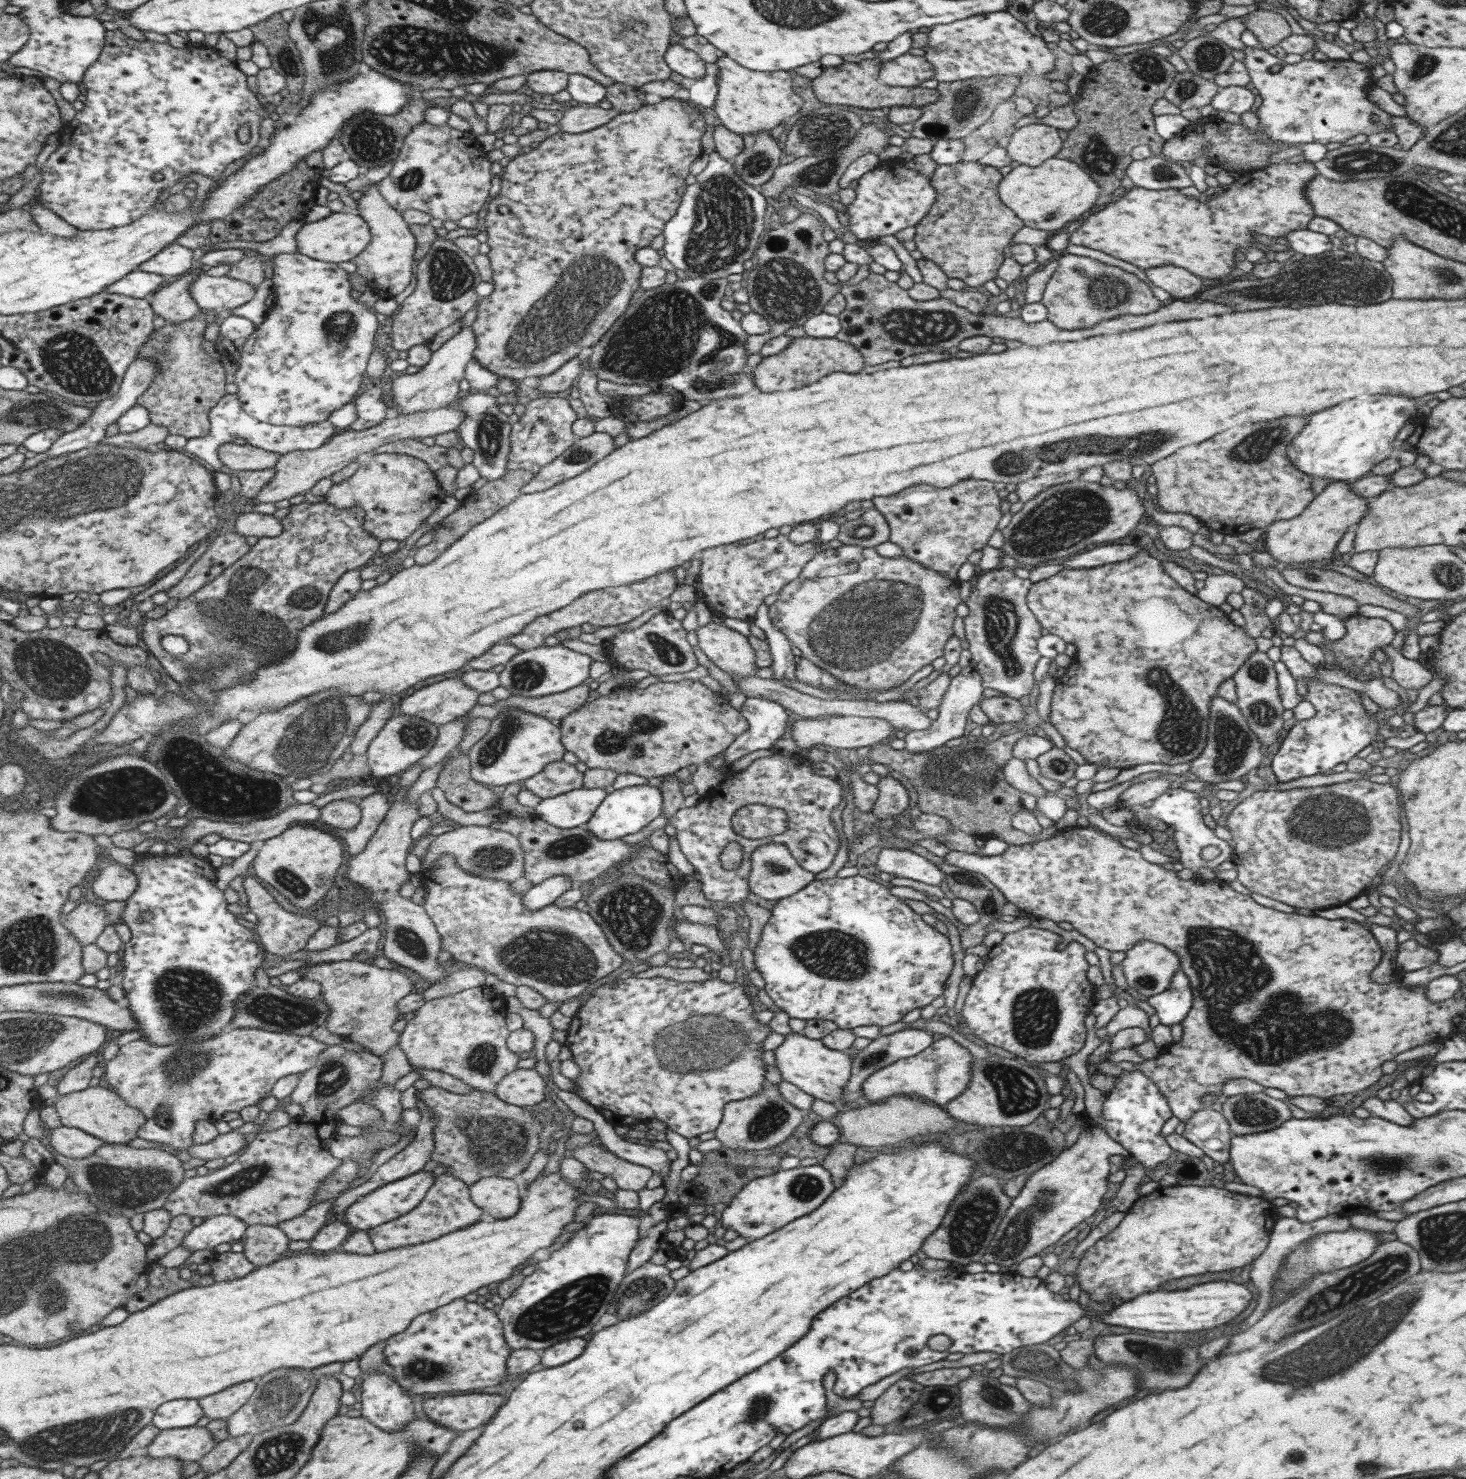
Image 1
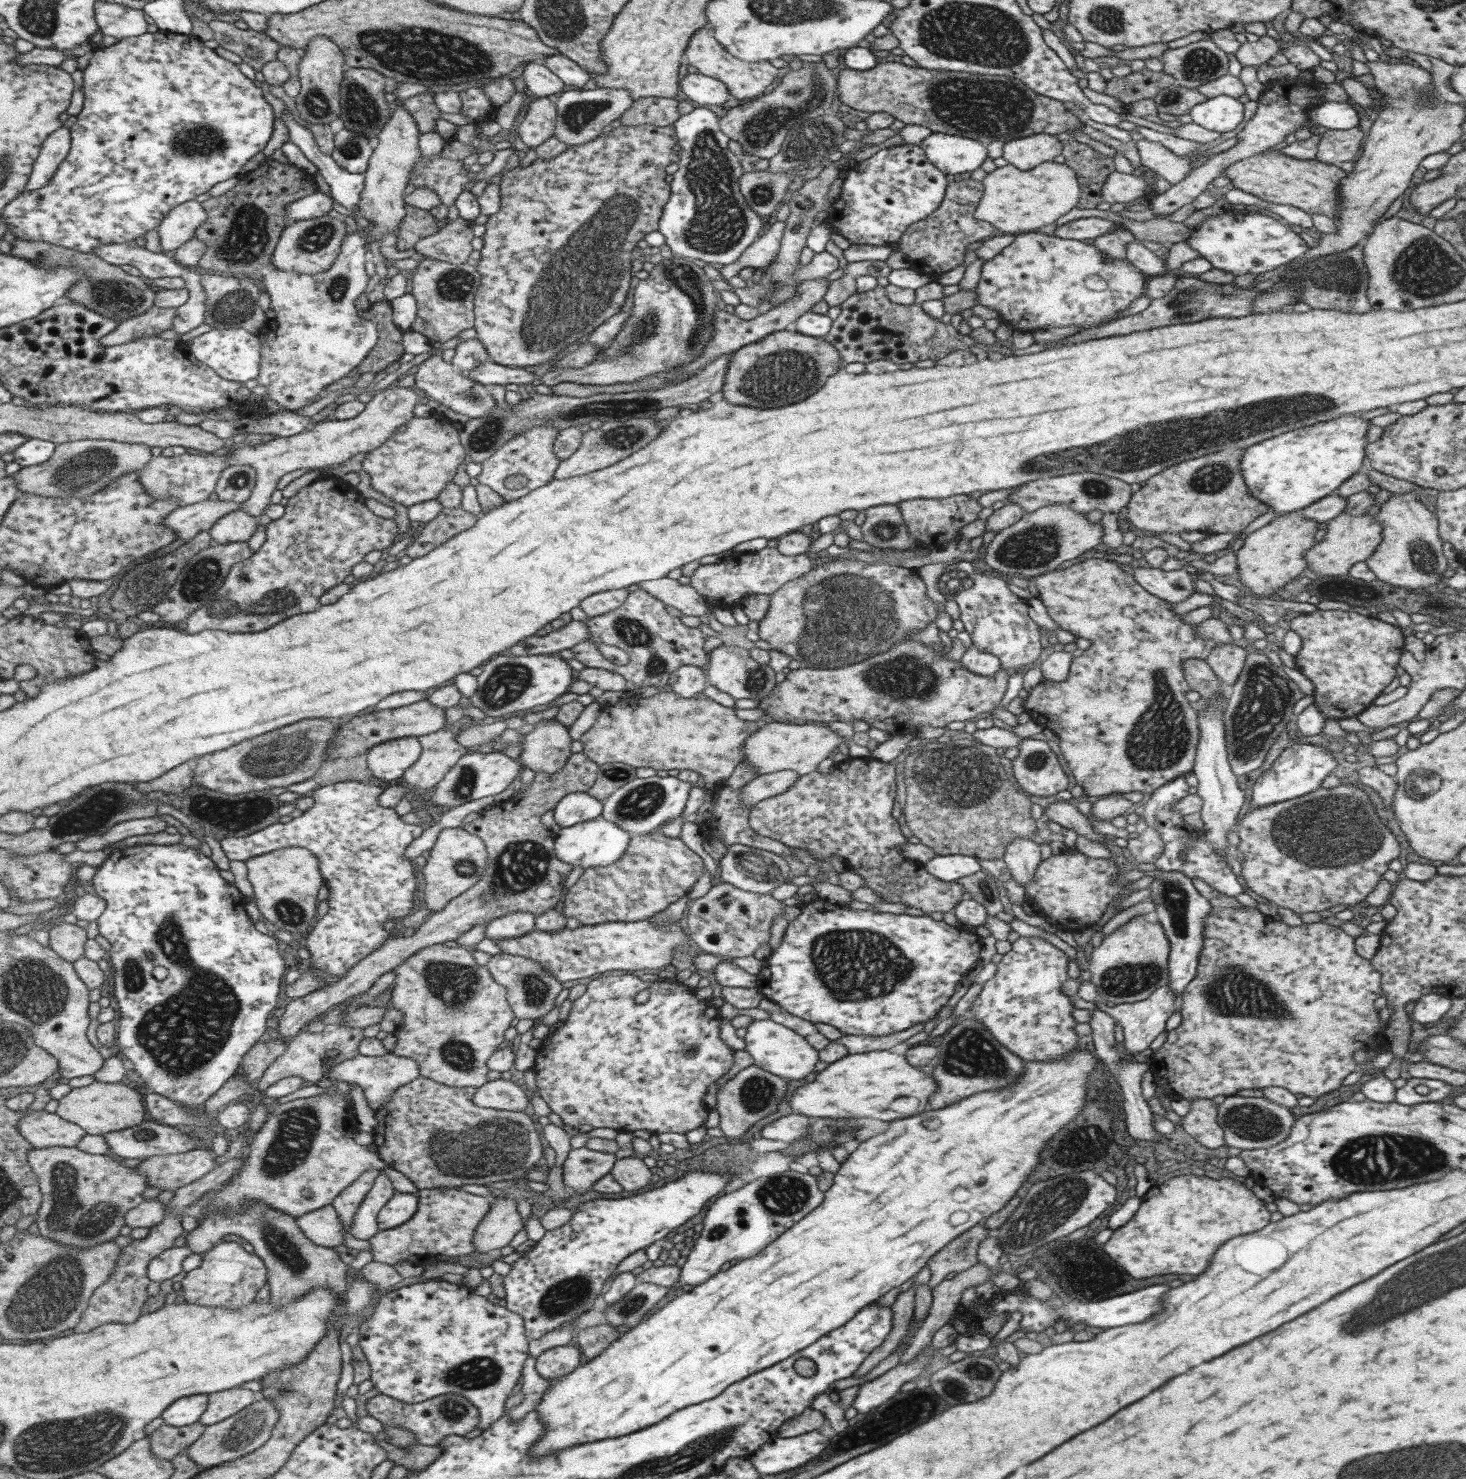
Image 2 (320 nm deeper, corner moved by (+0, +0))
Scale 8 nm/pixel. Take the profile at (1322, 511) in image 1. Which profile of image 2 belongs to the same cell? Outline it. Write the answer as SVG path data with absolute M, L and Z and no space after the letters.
M1295 510L1276 515L1268 524L1243 536L1243 545L1233 552L1239 582L1259 597L1281 589L1306 567L1302 554L1316 542L1313 536L1318 523L1297 514Z

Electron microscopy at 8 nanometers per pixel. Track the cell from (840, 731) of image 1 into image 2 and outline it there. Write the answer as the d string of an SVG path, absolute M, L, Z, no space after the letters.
M771 722L755 730L743 744L741 761L746 760L756 774L769 774L780 770L792 770L799 775L815 771L818 762L829 756L829 752L838 749L843 738L834 734L827 724L806 722L796 725L791 722Z

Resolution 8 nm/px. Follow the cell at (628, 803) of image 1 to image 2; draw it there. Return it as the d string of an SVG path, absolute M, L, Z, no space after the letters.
M601 816L567 828L560 828L553 839L553 854L557 860L570 864L572 868L595 868L607 866L615 862L625 850L631 836L628 832L615 827L615 824L605 821Z

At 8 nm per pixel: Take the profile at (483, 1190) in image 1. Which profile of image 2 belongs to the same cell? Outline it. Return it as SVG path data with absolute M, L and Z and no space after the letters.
M506 1197L490 1199L489 1211L477 1224L470 1240L475 1252L496 1254L523 1229L523 1222L515 1205L515 1200Z

